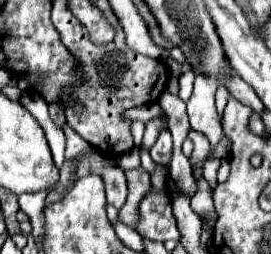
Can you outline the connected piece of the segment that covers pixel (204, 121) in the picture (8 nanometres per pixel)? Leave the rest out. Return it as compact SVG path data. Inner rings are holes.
M195 73L195 89L193 89L191 99L187 101L187 113L189 113L191 129L203 133L209 139L211 151L223 137L219 113L215 109L217 85L219 83L215 77Z

